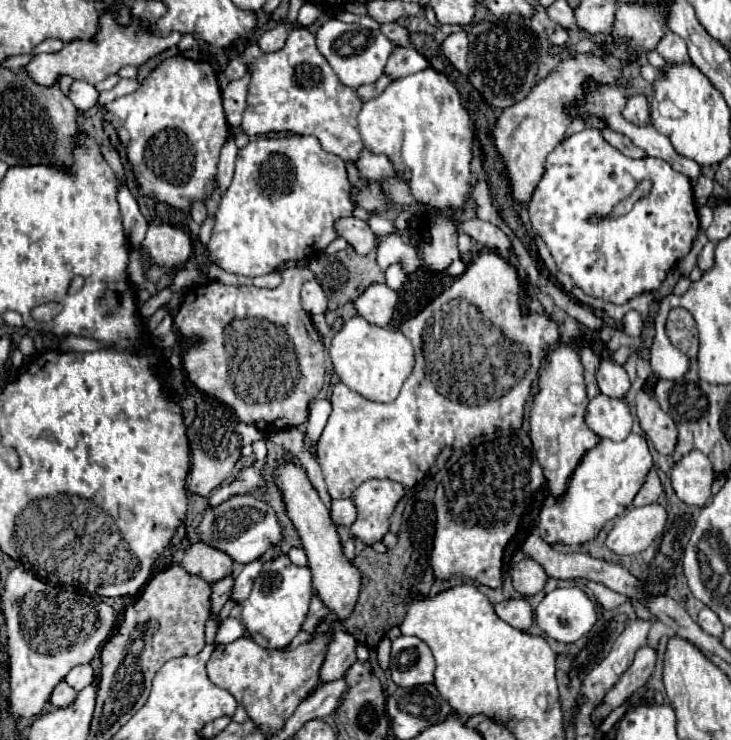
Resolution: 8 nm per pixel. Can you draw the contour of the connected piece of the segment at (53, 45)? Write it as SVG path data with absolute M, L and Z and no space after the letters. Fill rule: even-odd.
M50 38L50 40L44 40L42 44L38 44L38 46L32 50L32 54L36 56L36 54L42 54L42 52L58 52L58 50L62 50L62 48L64 48L64 42L62 42L62 40Z

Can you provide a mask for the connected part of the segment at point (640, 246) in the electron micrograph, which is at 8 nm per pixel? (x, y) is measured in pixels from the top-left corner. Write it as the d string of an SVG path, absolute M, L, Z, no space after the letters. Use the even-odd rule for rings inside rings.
M586 128L564 138L546 160L546 174L540 180L534 196L528 204L530 220L534 232L546 242L552 258L560 272L568 274L574 286L582 288L588 296L602 298L612 304L626 304L628 300L658 290L666 274L690 252L692 242L698 234L700 220L694 204L694 194L690 188L688 176L672 170L672 166L660 158L644 156L644 158L628 158L610 146L598 128ZM650 180L652 190L648 196L640 198L632 210L620 218L608 218L612 208L628 198L632 190L642 182ZM590 216L604 216L602 222L590 222Z

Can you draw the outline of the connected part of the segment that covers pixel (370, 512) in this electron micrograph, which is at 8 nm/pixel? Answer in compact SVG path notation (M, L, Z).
M386 478L366 480L362 486L358 486L352 496L358 508L358 518L352 524L352 536L360 538L368 546L380 542L388 532L388 520L394 512L394 506L404 494L404 484Z

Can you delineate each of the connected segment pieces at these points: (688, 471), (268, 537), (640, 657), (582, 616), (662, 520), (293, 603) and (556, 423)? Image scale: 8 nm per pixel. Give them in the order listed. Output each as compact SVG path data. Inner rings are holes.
M692 450L672 466L670 480L676 496L682 502L690 506L704 506L710 498L714 470L708 456L698 450Z
M238 494L204 512L198 524L198 540L226 552L234 562L248 564L282 540L282 528L276 520L276 512L264 500L258 500L252 494Z
M650 644L642 646L634 656L632 666L622 674L620 682L606 694L604 702L596 708L594 720L602 722L616 706L620 706L626 698L630 698L640 686L644 686L654 670L654 664L656 664L656 648Z
M576 586L556 588L536 608L536 624L558 642L574 642L596 622L594 602Z
M648 504L628 510L616 518L614 528L606 538L606 546L616 554L638 554L646 550L666 524L666 508L662 504Z
M286 554L264 562L262 572L254 580L248 600L242 604L242 622L248 636L264 648L282 648L290 644L292 638L300 632L302 622L306 620L312 594L314 590L310 568L300 568L292 564Z
M566 344L552 350L550 360L540 376L540 392L534 396L532 404L530 438L538 456L538 464L542 466L546 484L554 498L560 498L566 492L568 480L574 468L580 464L582 456L600 442L600 438L584 422L588 398L582 372L584 370L578 352L574 352Z

